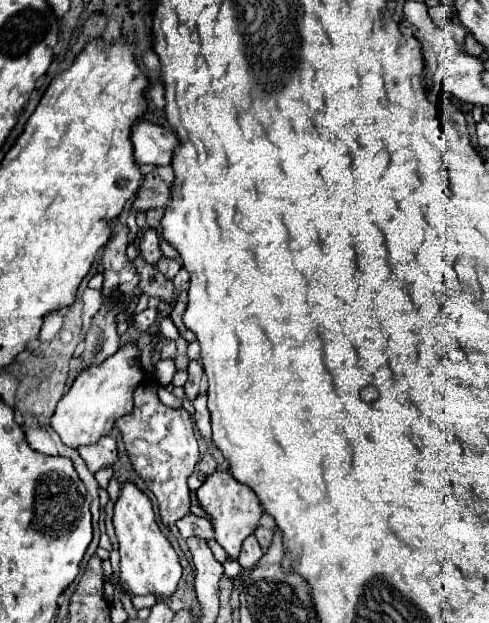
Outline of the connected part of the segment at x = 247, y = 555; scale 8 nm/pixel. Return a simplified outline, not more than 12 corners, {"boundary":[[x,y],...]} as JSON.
{"boundary":[[254,535],[246,537],[240,551],[240,565],[254,567],[262,559],[262,547]]}

